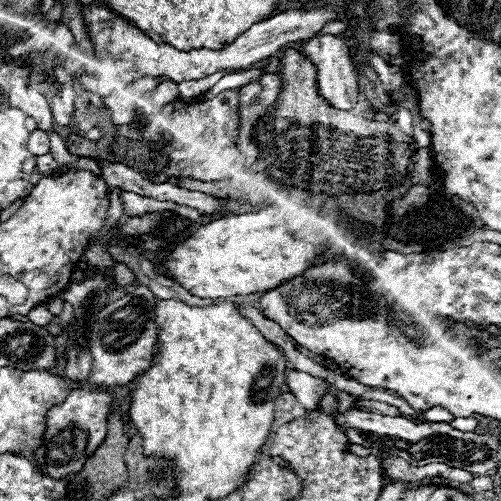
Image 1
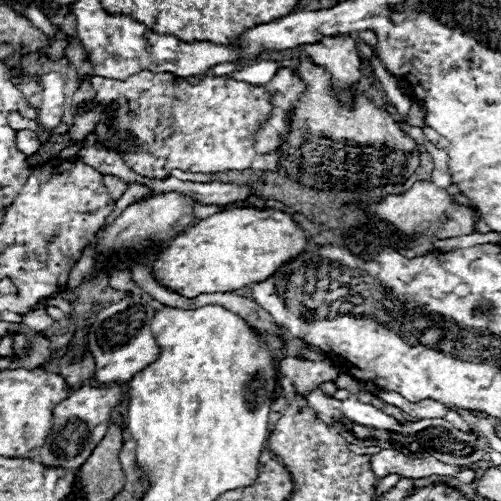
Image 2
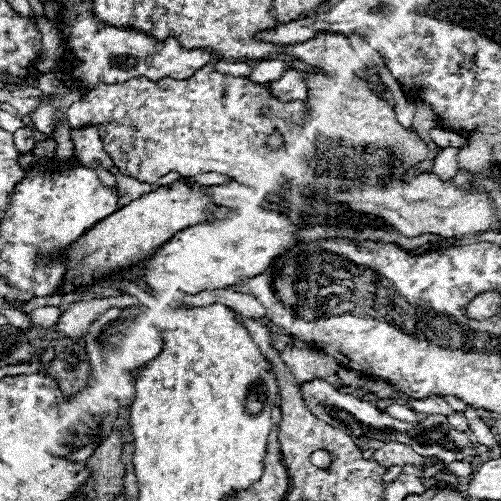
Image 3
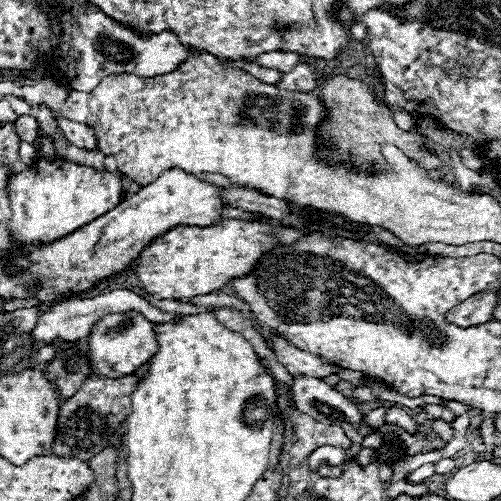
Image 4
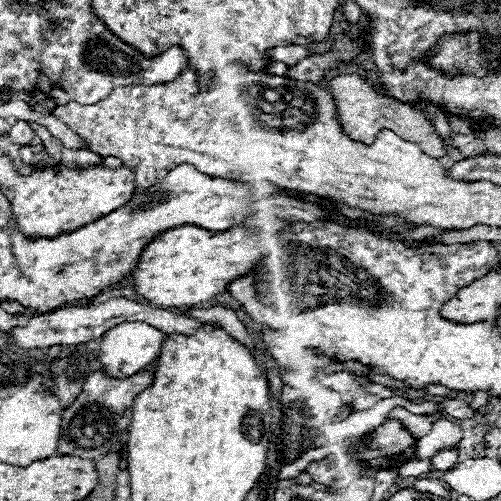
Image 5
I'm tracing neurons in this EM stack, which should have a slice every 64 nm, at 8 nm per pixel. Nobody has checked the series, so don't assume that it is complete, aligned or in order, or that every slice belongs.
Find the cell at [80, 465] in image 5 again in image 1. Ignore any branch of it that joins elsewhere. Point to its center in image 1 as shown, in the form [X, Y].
[9, 487]

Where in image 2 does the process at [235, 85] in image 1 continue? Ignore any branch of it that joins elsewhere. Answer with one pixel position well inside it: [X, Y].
[259, 74]

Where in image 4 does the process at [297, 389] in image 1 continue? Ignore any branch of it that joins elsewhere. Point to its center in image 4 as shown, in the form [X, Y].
[299, 362]

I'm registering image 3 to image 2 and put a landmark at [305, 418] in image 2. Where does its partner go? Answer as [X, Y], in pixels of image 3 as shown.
[308, 415]

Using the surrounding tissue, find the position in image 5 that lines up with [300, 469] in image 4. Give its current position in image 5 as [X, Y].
[295, 477]

